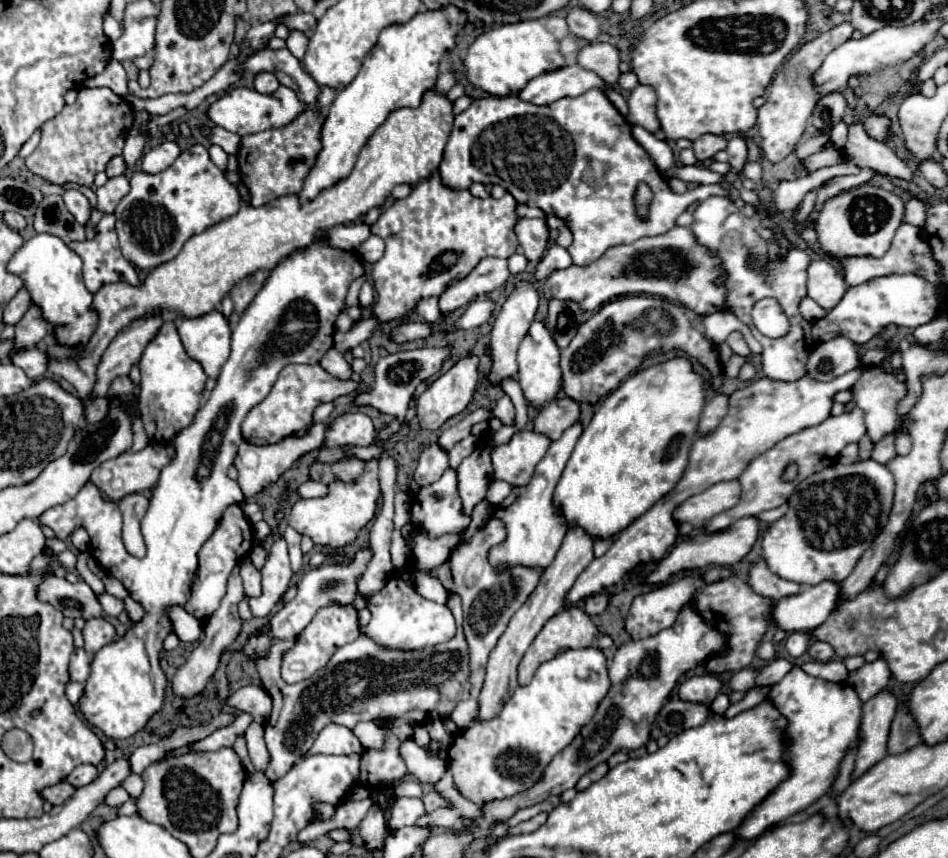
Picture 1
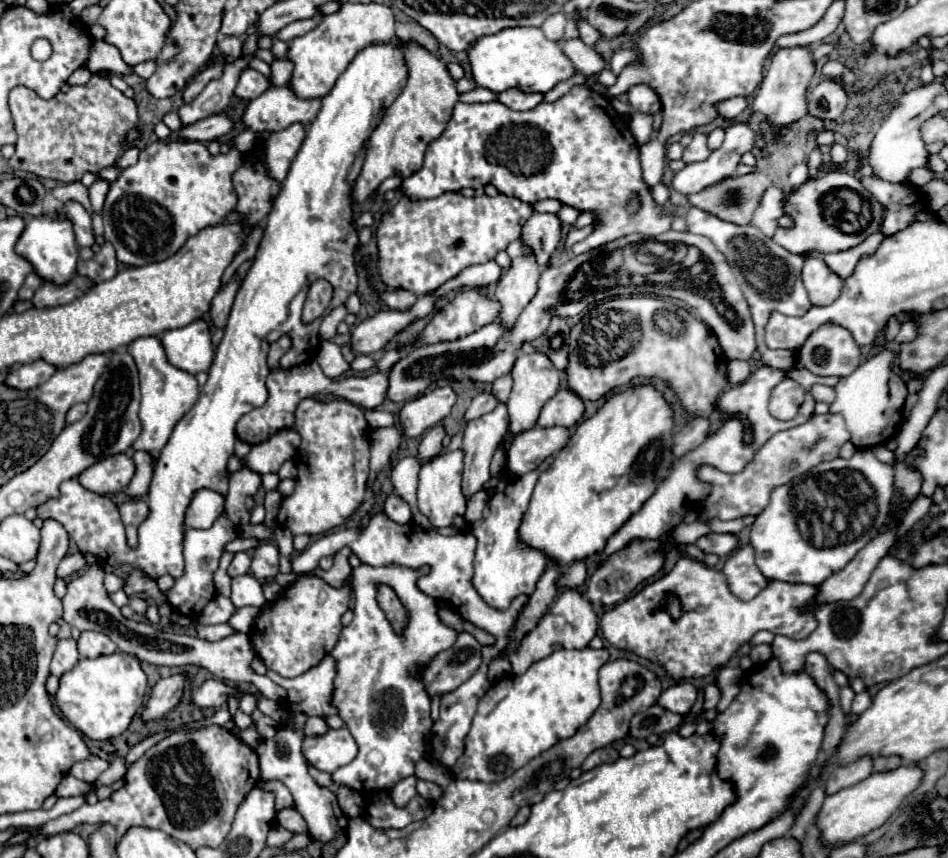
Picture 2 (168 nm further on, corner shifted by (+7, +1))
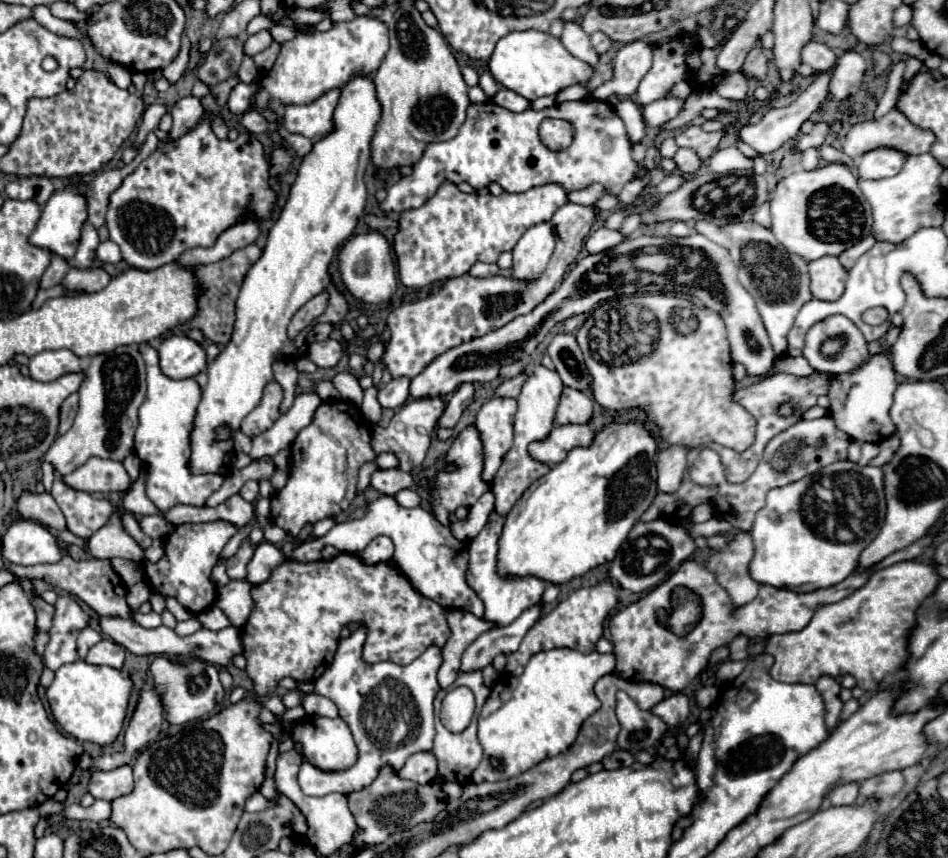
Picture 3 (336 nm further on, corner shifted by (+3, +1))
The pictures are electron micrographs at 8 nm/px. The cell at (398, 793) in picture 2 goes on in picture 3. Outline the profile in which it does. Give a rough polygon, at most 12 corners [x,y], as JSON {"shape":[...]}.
{"shape":[[416,752],[400,778],[428,784],[438,776],[436,756]]}

